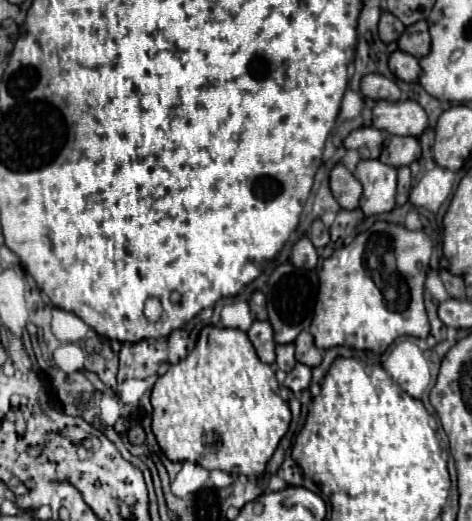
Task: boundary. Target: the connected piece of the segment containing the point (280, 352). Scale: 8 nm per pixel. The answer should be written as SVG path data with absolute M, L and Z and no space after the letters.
M288 343L288 345L278 345L276 347L276 365L278 369L282 371L292 371L292 367L296 365L296 359L294 359L294 343Z

